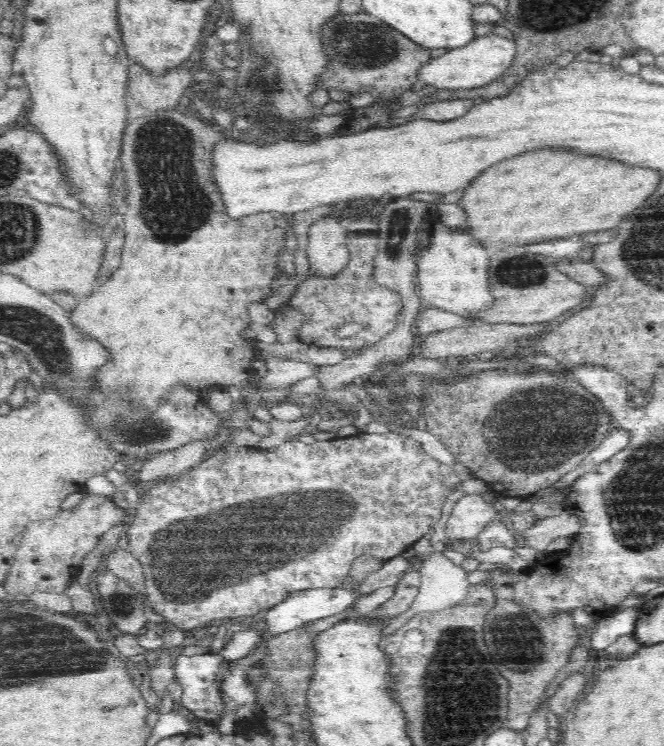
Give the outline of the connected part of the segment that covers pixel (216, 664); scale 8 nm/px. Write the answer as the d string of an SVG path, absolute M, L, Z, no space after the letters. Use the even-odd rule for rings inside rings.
M205 653L194 656L178 656L178 662L174 664L174 681L183 690L182 704L193 713L197 719L201 719L207 724L216 727L221 720L220 714L224 710L224 692L222 691L222 681L218 678L218 671L226 659L218 654Z

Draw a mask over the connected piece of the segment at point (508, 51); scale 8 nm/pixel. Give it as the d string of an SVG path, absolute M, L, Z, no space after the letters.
M494 33L476 37L466 47L450 49L445 54L425 62L418 71L415 88L419 89L426 85L448 90L481 87L505 74L517 55L517 49L513 40Z

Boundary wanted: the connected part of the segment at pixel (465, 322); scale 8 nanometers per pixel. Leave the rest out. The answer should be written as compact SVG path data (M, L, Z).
M432 307L418 314L418 320L415 326L418 335L423 336L441 330L467 327L472 323L478 323L478 321L474 321L466 316L462 317L461 315L456 315L452 312L446 312Z

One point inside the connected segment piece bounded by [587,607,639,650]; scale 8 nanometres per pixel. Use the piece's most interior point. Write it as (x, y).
(621, 623)

